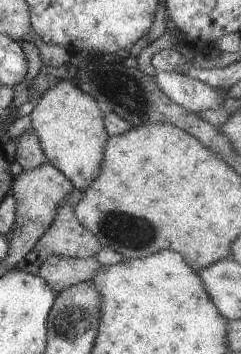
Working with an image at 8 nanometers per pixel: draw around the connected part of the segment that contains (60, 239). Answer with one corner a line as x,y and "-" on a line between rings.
72,189
71,192
67,192
61,202
57,204
57,210
53,214
53,220
51,224
47,226
45,233
37,240
37,243
31,248
30,253
23,256
22,261
16,266
16,270
21,272
27,272
28,274
38,275
39,268
43,264
44,260
47,260
49,256
63,256
87,259
93,257
93,254
97,254
101,250
102,246
99,244
99,240
89,232
85,230
81,224
79,224
75,214
73,214
73,206
79,202
81,198
81,190

